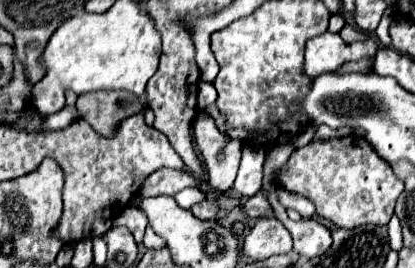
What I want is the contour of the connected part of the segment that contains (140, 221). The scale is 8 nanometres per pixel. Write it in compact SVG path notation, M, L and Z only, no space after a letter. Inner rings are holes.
M127 207L127 209L123 209L123 211L113 219L113 225L125 225L125 227L133 233L133 239L135 239L137 243L141 243L141 241L143 241L145 227L147 227L147 215L145 215L141 209Z

